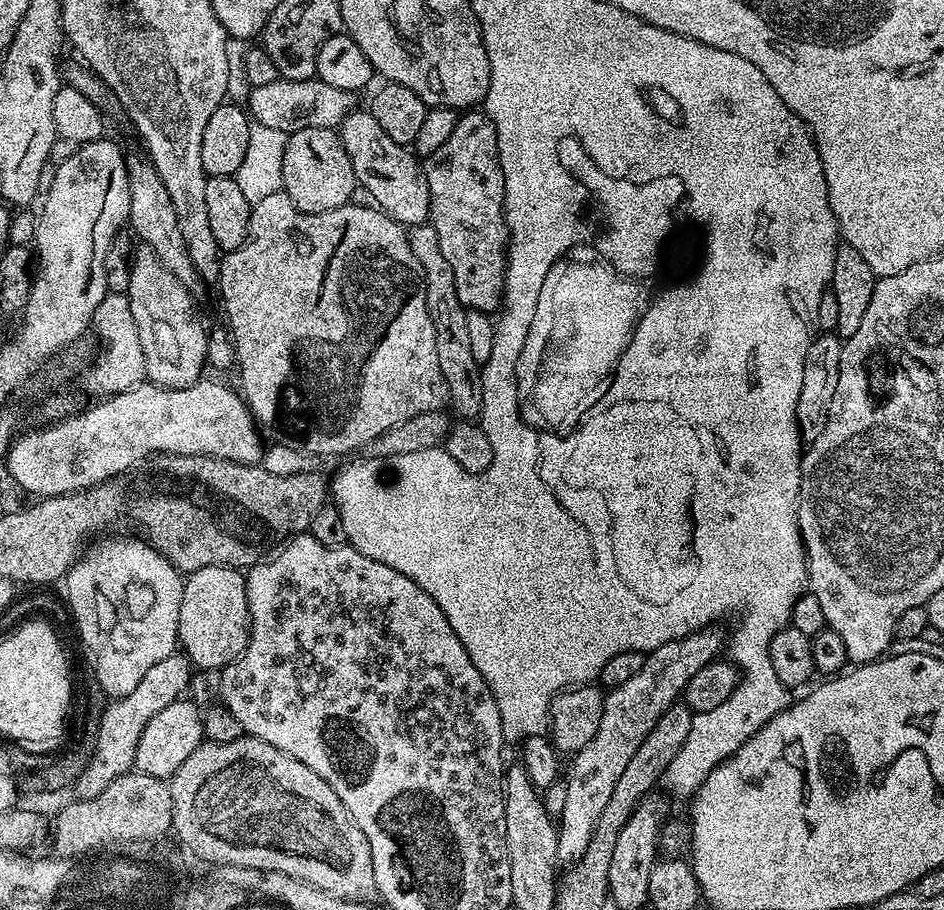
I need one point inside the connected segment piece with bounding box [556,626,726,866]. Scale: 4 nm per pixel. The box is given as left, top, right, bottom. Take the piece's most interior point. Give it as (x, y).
(629, 711)

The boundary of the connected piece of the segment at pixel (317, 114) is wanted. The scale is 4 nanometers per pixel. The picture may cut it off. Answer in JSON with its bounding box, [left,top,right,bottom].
[246,80,357,134]

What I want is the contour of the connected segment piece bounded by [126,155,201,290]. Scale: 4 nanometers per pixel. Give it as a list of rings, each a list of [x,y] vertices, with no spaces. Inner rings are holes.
[[[143,155],[127,157],[128,185],[130,186],[130,210],[128,211],[128,224],[134,233],[135,239],[141,245],[154,250],[154,254],[182,282],[186,289],[195,289],[195,284],[201,283],[200,275],[196,273],[194,262],[190,262],[190,254],[186,250],[186,242],[182,238],[182,230],[178,226],[178,214],[174,210],[174,202],[158,174],[151,160]]]

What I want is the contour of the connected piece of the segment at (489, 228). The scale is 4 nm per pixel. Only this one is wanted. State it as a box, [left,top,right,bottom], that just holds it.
[423,111,508,313]

